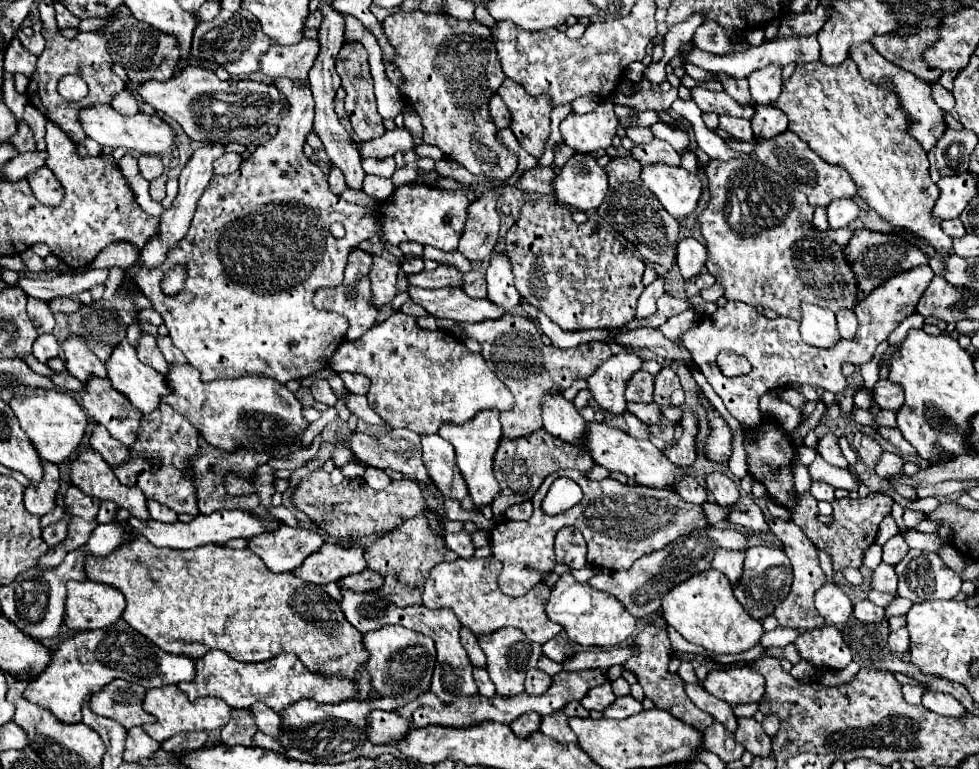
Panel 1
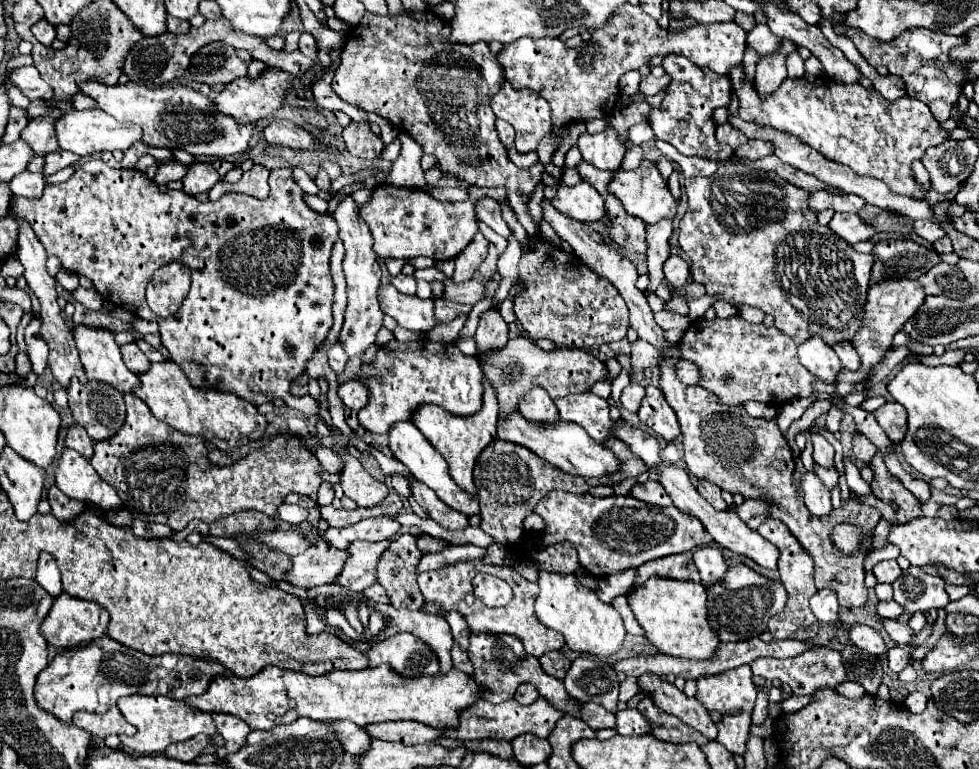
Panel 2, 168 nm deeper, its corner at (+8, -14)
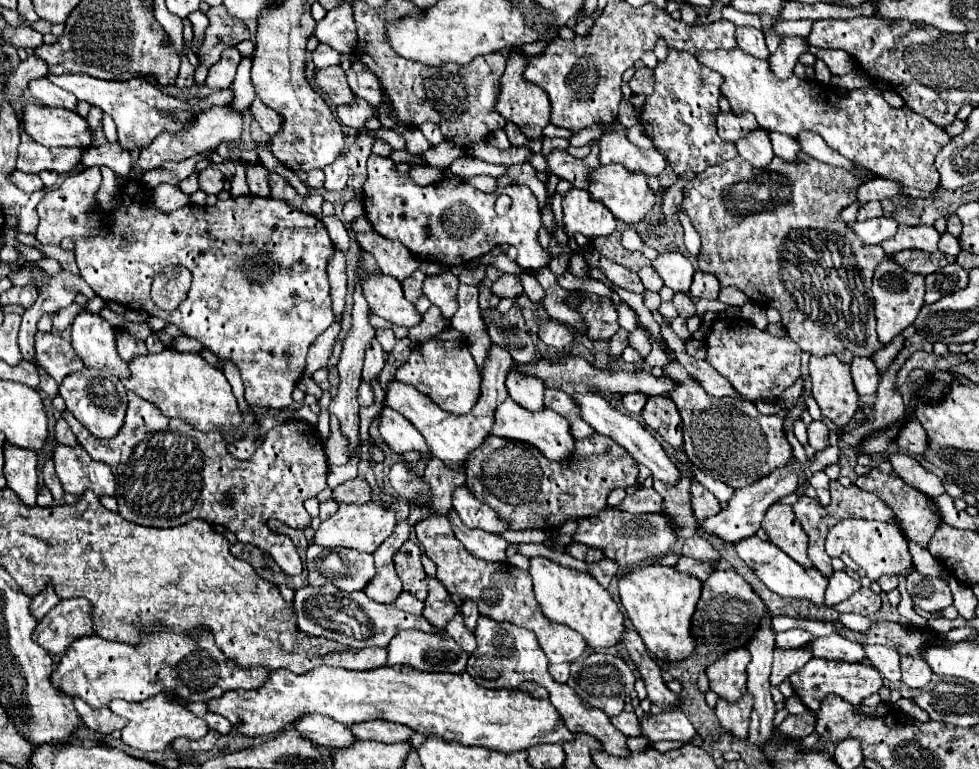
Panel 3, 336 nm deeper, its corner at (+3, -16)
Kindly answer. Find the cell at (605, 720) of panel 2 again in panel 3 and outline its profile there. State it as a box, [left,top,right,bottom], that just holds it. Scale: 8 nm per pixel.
[610,712,640,736]

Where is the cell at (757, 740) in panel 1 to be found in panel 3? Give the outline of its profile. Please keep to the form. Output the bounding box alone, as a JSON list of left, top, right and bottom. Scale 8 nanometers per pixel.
[716,696,752,740]

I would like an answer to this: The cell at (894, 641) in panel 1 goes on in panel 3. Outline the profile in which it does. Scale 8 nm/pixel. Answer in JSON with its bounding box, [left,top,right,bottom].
[900,658,932,688]

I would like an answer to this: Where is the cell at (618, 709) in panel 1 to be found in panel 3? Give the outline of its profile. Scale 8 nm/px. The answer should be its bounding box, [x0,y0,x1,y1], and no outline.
[636,706,696,744]

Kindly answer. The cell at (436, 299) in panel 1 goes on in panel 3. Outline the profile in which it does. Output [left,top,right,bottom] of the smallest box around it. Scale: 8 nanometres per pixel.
[362,272,422,328]

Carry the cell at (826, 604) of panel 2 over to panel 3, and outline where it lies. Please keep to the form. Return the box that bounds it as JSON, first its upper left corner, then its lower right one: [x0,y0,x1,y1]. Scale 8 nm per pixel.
[824,572,860,608]

